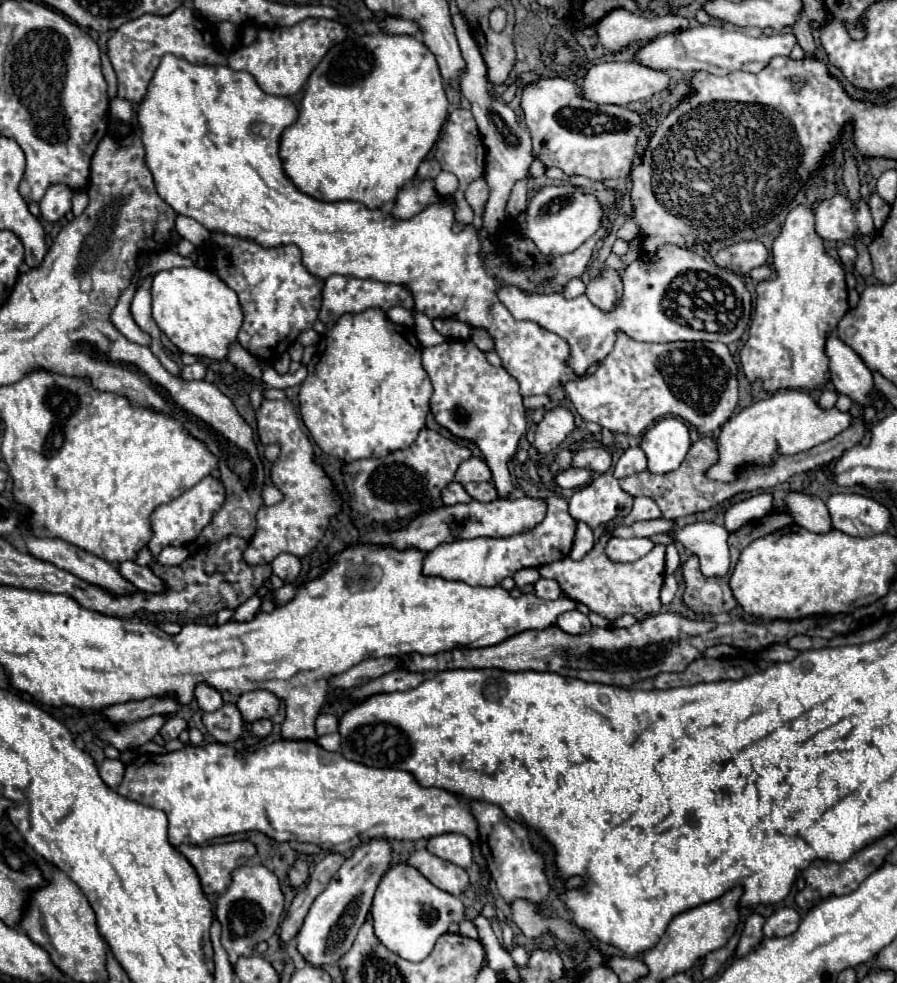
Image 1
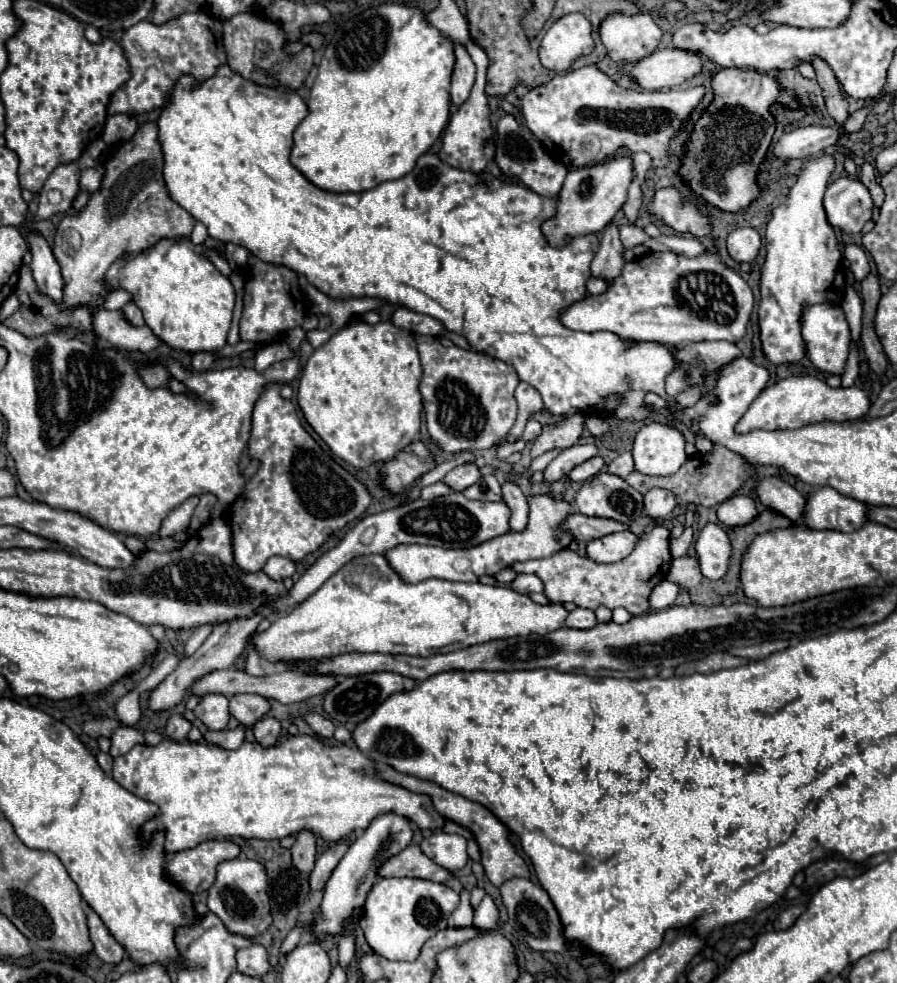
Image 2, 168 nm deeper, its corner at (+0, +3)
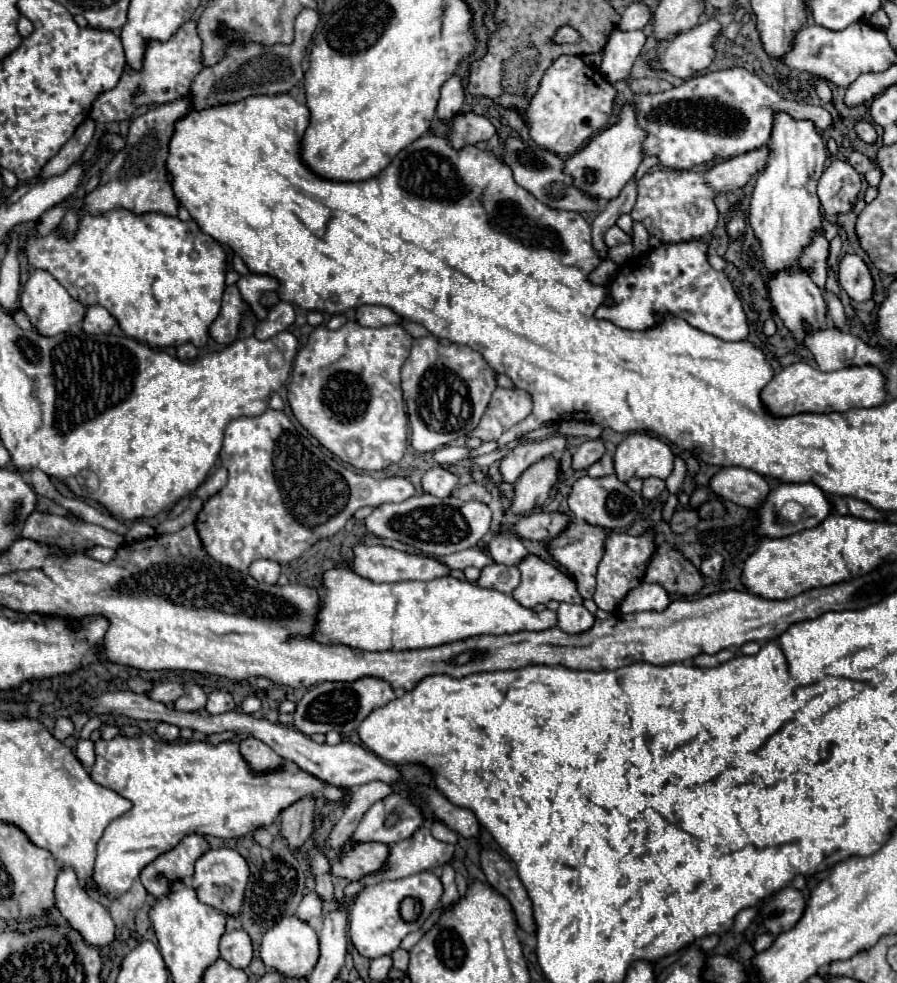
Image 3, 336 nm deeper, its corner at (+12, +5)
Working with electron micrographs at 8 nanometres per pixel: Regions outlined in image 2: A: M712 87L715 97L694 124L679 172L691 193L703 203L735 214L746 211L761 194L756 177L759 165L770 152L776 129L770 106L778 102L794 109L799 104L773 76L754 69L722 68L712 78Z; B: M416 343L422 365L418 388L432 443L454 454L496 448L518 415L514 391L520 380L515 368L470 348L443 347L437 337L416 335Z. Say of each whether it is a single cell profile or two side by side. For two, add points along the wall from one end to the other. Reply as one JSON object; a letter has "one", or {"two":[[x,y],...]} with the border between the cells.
{"A":"one","B":"one"}

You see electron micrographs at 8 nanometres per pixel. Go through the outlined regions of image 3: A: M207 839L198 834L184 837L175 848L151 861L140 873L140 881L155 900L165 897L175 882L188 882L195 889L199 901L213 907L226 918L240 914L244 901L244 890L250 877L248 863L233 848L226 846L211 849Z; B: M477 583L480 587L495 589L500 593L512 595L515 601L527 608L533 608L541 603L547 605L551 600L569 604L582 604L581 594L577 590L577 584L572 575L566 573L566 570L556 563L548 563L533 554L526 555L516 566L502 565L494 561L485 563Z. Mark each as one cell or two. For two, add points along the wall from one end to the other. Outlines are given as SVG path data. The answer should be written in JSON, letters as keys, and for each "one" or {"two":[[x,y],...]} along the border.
{"A":{"two":[[209,847],[194,863],[193,874],[188,881]]},"B":{"two":[[515,566],[519,569],[519,583],[512,591],[512,594]]}}

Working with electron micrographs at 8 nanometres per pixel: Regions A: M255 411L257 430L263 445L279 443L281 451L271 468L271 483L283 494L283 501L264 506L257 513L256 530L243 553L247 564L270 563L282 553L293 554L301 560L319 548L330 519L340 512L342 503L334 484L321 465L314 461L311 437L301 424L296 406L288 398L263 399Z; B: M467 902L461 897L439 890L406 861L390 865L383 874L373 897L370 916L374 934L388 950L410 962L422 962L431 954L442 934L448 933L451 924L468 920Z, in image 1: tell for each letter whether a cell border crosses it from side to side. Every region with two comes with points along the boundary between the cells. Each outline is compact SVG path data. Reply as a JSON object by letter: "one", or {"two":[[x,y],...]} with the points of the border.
{"A":"one","B":"one"}

